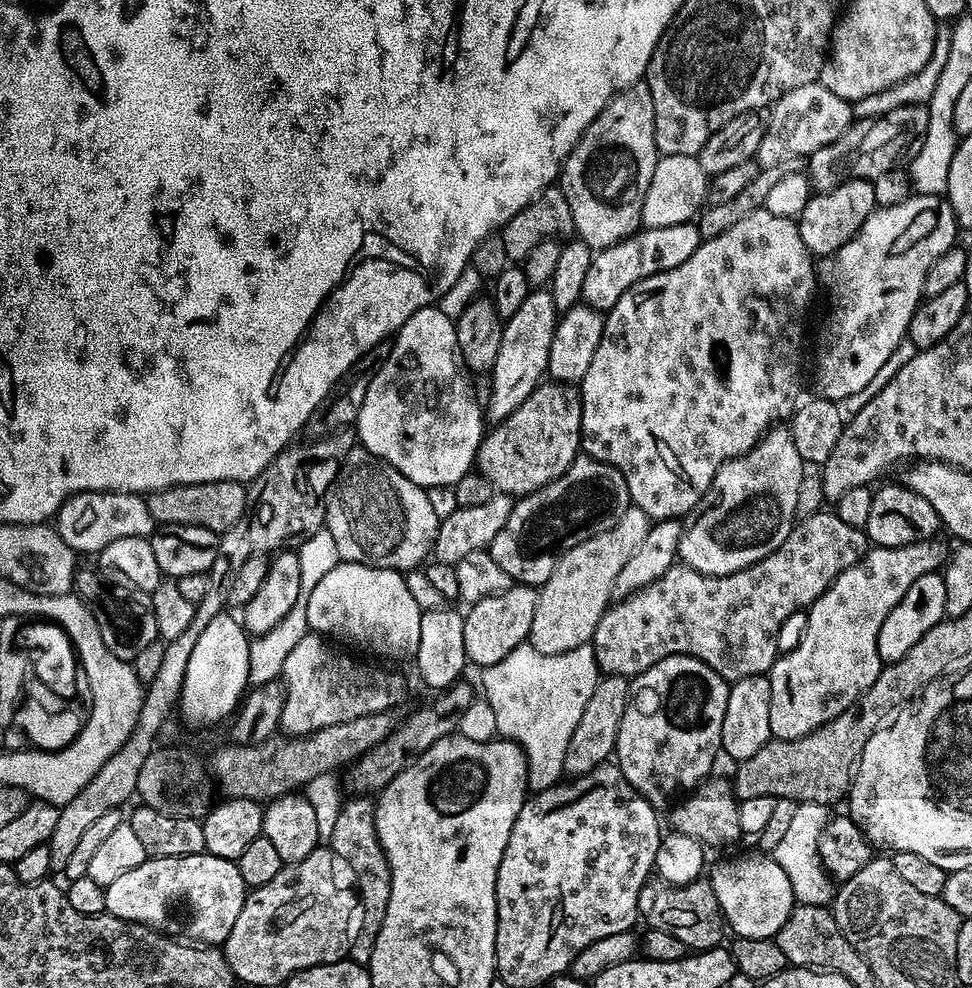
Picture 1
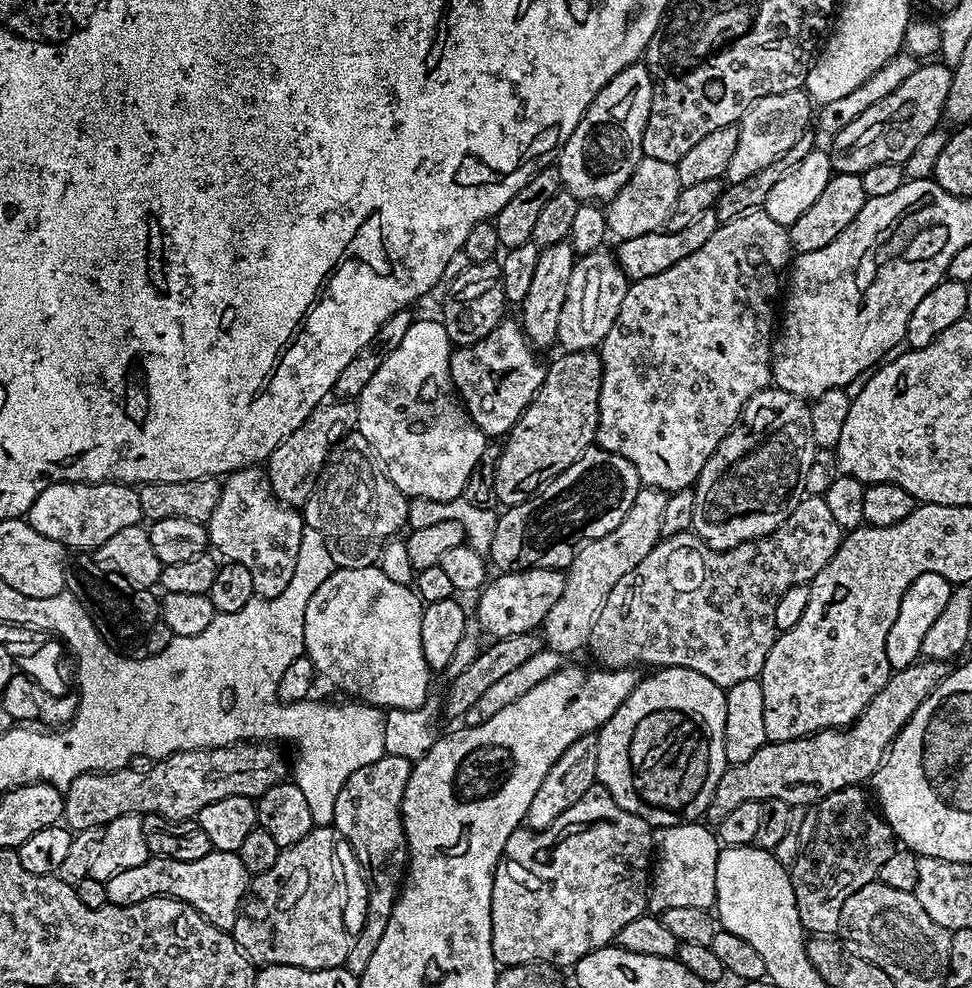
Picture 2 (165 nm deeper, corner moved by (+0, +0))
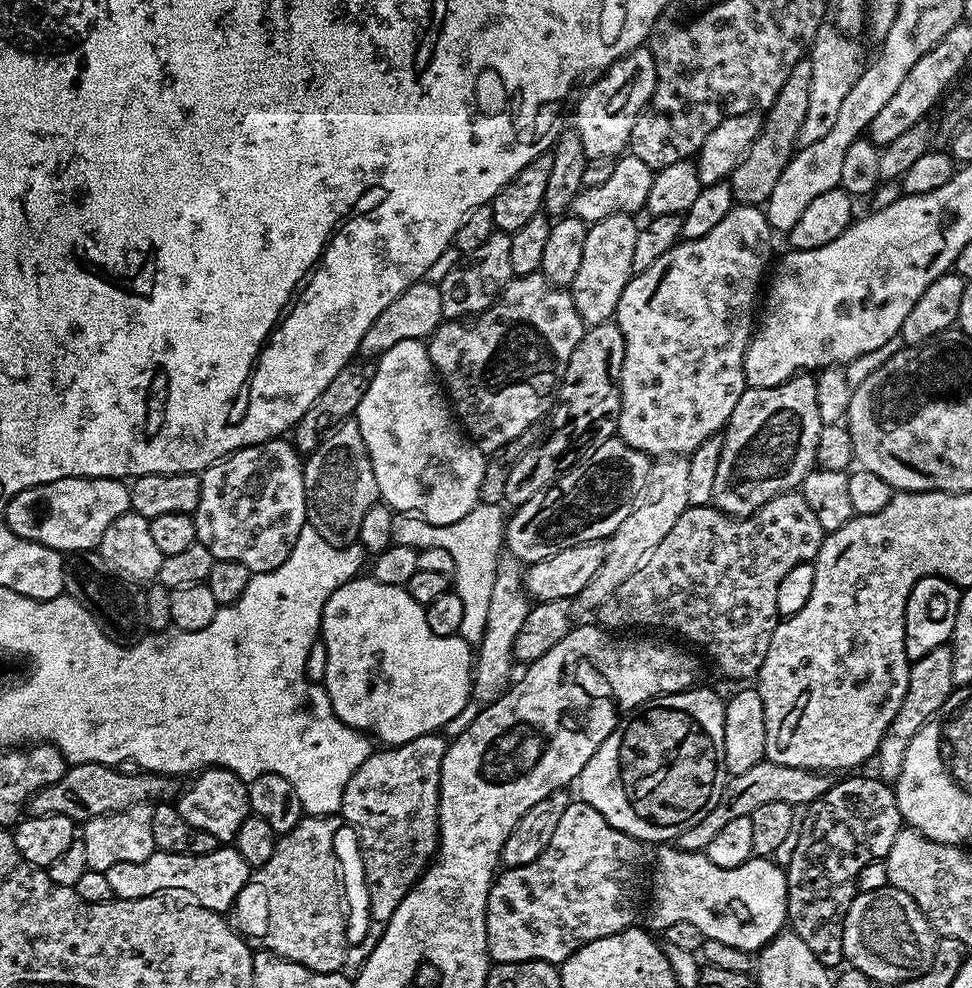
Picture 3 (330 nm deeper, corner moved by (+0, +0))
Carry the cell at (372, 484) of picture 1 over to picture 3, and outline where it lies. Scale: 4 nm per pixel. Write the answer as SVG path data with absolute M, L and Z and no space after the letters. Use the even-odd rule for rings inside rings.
M355 418L335 425L320 441L320 445L313 452L307 453L303 465L307 527L318 530L326 542L339 548L357 543L362 518L366 518L366 510L370 510L370 506L378 503L380 491L366 442L362 442L362 430Z

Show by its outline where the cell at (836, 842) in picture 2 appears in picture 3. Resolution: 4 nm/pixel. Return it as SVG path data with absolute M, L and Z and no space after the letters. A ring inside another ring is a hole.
M852 774L849 780L837 779L831 788L826 790L826 794L822 794L813 804L807 805L805 814L799 821L800 833L798 834L798 846L794 846L794 858L790 858L790 862L786 865L788 873L788 919L791 931L798 934L798 938L802 938L802 942L806 942L806 946L810 946L810 950L814 950L814 954L818 958L818 962L822 962L824 967L832 970L835 969L836 963L841 963L844 951L842 950L842 930L844 929L844 919L852 905L852 899L856 897L858 891L858 877L861 870L870 862L875 860L884 860L888 855L890 846L894 846L894 838L898 838L901 828L905 827L902 814L898 810L898 802L896 801L895 791L885 781L877 778L875 775L856 776L860 774Z

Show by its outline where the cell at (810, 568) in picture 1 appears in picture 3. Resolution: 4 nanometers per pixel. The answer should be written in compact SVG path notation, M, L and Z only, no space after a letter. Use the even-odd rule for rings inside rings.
M798 490L778 494L773 500L763 504L754 514L739 518L719 512L714 506L702 508L689 506L682 514L682 518L678 518L678 522L674 522L674 530L670 530L670 534L666 534L666 538L662 538L658 550L654 550L654 554L650 554L650 558L644 563L642 570L634 570L634 574L630 574L630 578L626 578L626 582L622 582L622 586L618 586L618 590L614 590L614 594L610 594L610 598L606 598L606 602L602 602L602 606L598 610L599 627L605 630L665 628L666 631L673 632L674 635L681 636L682 639L689 640L692 644L697 644L730 679L744 680L740 682L751 681L748 679L751 676L753 679L759 673L762 662L766 662L766 650L770 650L770 638L774 638L776 625L782 619L778 614L778 586L782 582L782 578L786 578L786 574L790 574L790 570L794 570L794 566L813 563L825 535L814 510L810 510L806 498Z

